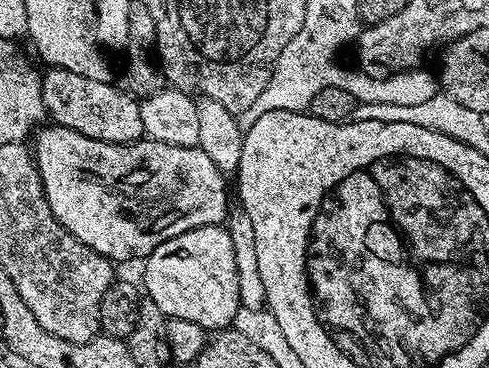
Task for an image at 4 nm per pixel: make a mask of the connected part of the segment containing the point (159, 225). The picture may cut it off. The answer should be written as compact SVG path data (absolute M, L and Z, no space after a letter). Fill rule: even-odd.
M43 126L32 139L34 161L38 164L38 172L42 178L42 188L46 194L48 205L52 209L56 221L65 231L72 233L72 237L76 241L88 245L88 249L100 253L106 259L111 261L119 261L118 259L145 260L146 256L156 249L156 245L160 245L165 239L176 237L180 233L192 230L193 227L204 227L213 224L227 214L228 207L225 207L227 176L212 161L212 157L208 157L208 153L204 153L199 146L168 145L145 137L139 139L136 143L105 143L104 141L96 141L92 137L84 137L84 133L76 133L67 127L49 126Z

